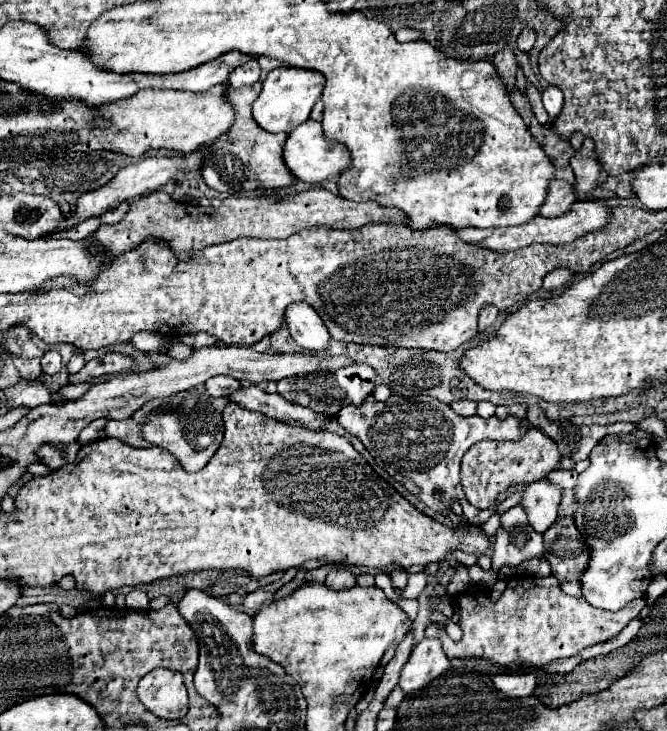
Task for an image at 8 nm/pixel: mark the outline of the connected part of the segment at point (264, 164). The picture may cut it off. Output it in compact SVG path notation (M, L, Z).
M259 82L239 90L227 90L227 96L235 106L235 122L227 134L223 134L211 144L213 152L207 154L201 170L201 176L207 182L207 186L217 192L259 194L265 190L285 190L295 184L295 176L291 176L291 170L285 166L283 160L283 144L287 140L287 134L269 134L263 128L259 128L259 124L251 116L251 104L257 100L259 92Z

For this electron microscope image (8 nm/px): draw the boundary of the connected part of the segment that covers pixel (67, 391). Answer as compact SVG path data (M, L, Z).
M85 382L85 384L65 384L57 390L57 394L63 398L63 400L73 400L73 398L79 398L87 392L87 388L95 386L93 382Z

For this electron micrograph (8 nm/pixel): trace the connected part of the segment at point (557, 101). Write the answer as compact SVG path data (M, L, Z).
M549 84L549 86L543 88L541 96L543 96L543 106L545 106L547 114L549 114L549 120L553 122L555 116L561 112L561 106L563 106L563 92L561 92L557 86Z

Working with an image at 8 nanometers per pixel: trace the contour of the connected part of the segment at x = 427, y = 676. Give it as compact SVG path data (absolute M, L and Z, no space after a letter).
M423 638L411 652L405 668L401 670L399 686L411 696L415 690L425 688L431 680L439 678L449 668L449 660L441 650L441 642L437 638Z

